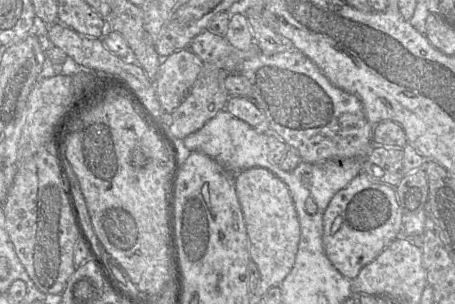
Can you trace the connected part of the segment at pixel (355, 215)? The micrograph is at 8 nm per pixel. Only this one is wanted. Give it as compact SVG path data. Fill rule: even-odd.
M361 172L338 191L323 216L323 245L334 267L349 280L402 234L403 214L395 188L375 183Z

